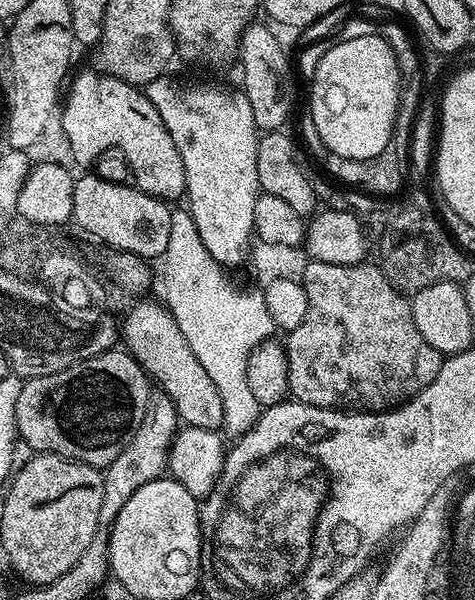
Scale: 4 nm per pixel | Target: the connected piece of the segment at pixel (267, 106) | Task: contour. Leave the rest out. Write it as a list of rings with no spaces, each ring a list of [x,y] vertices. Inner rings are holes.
[[[270,24],[248,25],[239,41],[238,60],[243,60],[243,83],[241,90],[248,97],[253,109],[253,119],[259,131],[279,131],[284,128],[291,104],[295,101],[295,81],[293,65],[287,62],[287,53],[281,42],[275,38],[276,30]],[[291,73],[292,77],[291,78]],[[295,80],[295,81],[294,81]]]

